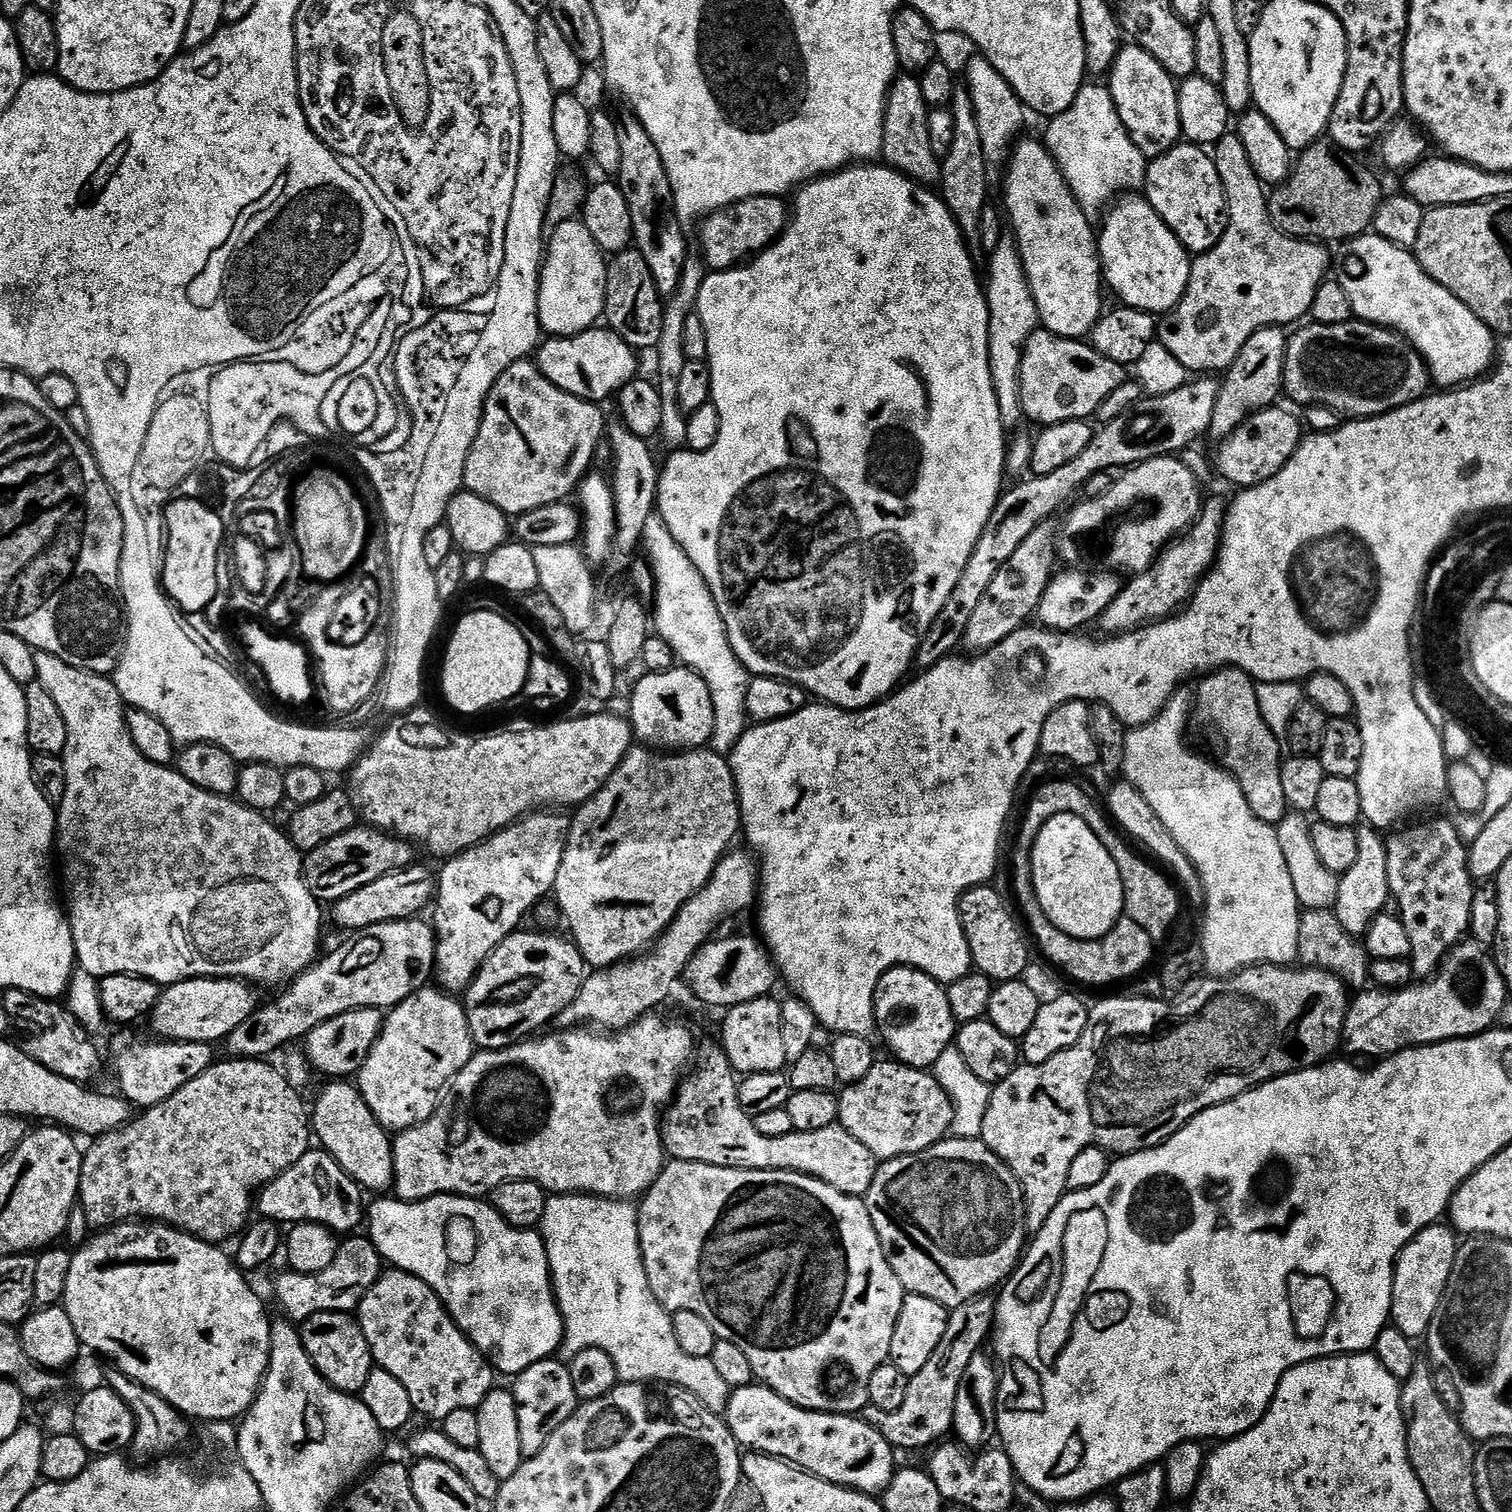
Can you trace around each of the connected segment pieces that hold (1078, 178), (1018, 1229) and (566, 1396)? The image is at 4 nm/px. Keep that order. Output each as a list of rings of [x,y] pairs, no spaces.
[[[1085,83],[1084,87],[1080,89],[1078,98],[1074,98],[1070,110],[1051,117],[1047,124],[1046,147],[1048,153],[1059,164],[1060,173],[1064,175],[1064,180],[1075,194],[1080,207],[1089,213],[1095,214],[1099,208],[1107,209],[1117,199],[1118,194],[1132,194],[1147,185],[1149,157],[1144,156],[1142,150],[1138,150],[1138,146],[1134,146],[1134,142],[1114,106],[1112,91],[1103,83]]]
[[[953,1138],[942,1139],[934,1146],[922,1150],[918,1154],[899,1156],[893,1160],[883,1161],[883,1163],[877,1167],[876,1177],[866,1197],[868,1213],[874,1222],[874,1230],[878,1234],[880,1245],[884,1247],[886,1258],[890,1262],[894,1274],[898,1274],[898,1282],[902,1282],[905,1293],[913,1296],[934,1298],[934,1302],[938,1302],[943,1308],[949,1310],[962,1306],[971,1300],[976,1300],[979,1296],[991,1293],[993,1290],[999,1289],[1004,1281],[1016,1271],[1026,1251],[1026,1239],[1024,1240],[1024,1228],[1026,1229],[1024,1192],[1020,1189],[1020,1182],[1016,1179],[1016,1175],[1014,1175],[1014,1173],[987,1148],[983,1139],[952,1139]]]
[[[549,1358],[534,1362],[525,1372],[515,1377],[510,1391],[516,1400],[518,1410],[518,1438],[522,1442],[522,1454],[525,1458],[536,1456],[546,1446],[546,1442],[575,1414],[578,1401],[574,1390],[574,1378],[570,1378],[568,1364],[560,1358]]]

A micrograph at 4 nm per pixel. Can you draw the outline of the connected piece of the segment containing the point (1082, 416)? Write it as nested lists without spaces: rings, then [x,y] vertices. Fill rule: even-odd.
[[[1037,330],[1030,334],[1024,347],[1020,363],[1020,406],[1025,417],[1028,416],[1039,426],[1061,424],[1071,420],[1088,420],[1126,382],[1125,365],[1108,360],[1091,343],[1083,339],[1067,340],[1065,336],[1055,336],[1047,330]]]

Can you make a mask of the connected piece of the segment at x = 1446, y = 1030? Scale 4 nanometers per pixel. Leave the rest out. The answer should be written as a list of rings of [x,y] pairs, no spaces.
[[[1473,938],[1465,939],[1456,945],[1445,957],[1443,967],[1439,969],[1425,984],[1413,982],[1406,988],[1395,990],[1364,990],[1360,996],[1351,1001],[1344,1019],[1343,1047],[1348,1047],[1352,1056],[1376,1056],[1387,1058],[1407,1048],[1425,1048],[1428,1044],[1441,1044],[1447,1040],[1465,1040],[1467,1036],[1480,1036],[1489,1031],[1503,1017],[1509,1003],[1510,986],[1500,973],[1495,955],[1488,952]]]

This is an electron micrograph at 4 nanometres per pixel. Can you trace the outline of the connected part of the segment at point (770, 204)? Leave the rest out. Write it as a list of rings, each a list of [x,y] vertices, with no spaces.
[[[751,196],[749,200],[740,200],[721,212],[711,212],[703,217],[699,225],[703,263],[713,272],[726,272],[743,265],[753,254],[759,254],[768,245],[776,243],[790,223],[790,208],[784,202],[779,196]]]

